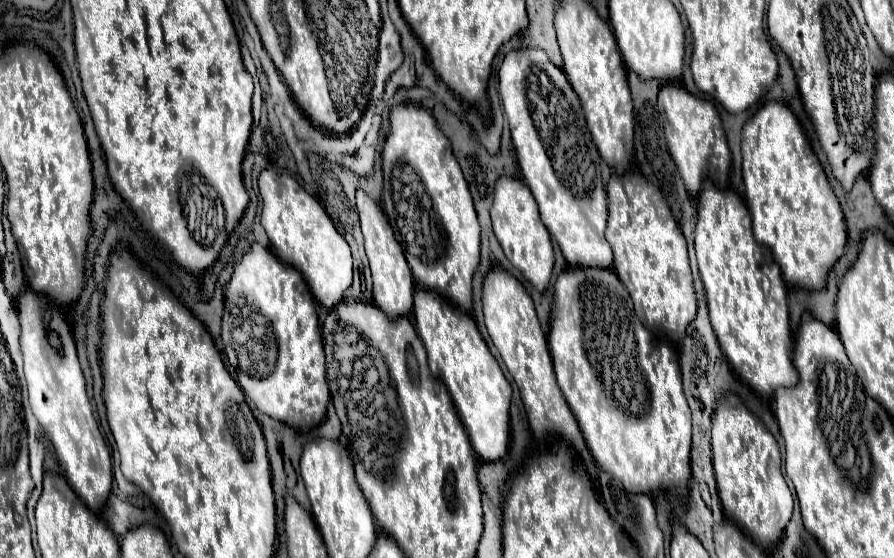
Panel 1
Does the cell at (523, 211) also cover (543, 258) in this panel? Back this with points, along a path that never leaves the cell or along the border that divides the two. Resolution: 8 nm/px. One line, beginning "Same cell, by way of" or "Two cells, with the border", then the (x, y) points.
Same cell, by way of (536, 234)

